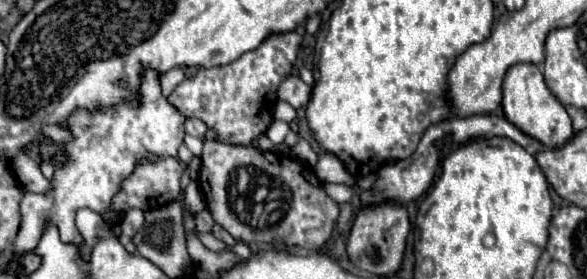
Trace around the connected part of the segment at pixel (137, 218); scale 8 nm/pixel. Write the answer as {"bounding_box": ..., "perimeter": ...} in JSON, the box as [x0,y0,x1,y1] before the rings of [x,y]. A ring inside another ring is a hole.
{"bounding_box":[119,210,145,254],"perimeter":[[[131,210],[125,214],[123,222],[121,222],[121,234],[119,234],[119,242],[127,248],[129,254],[135,254],[137,252],[137,246],[133,242],[135,234],[143,228],[145,224],[145,214],[141,210]]]}

